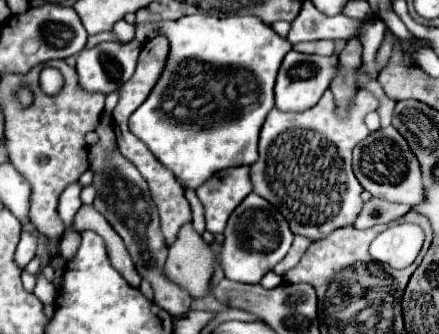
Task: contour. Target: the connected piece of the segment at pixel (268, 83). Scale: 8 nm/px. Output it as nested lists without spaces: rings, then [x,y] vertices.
[[[184,16],[180,20],[136,26],[138,42],[142,42],[142,38],[150,40],[158,34],[164,34],[170,40],[170,56],[154,92],[130,118],[132,134],[174,172],[184,188],[198,188],[220,170],[254,164],[258,160],[260,128],[266,114],[274,108],[272,90],[276,72],[282,58],[292,50],[292,44],[254,16]]]

